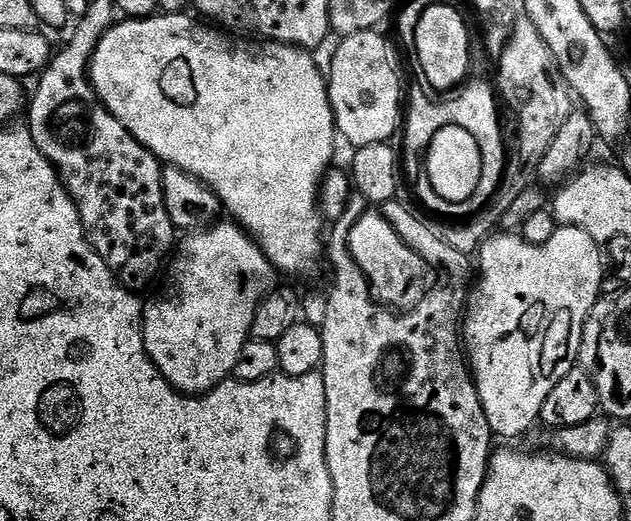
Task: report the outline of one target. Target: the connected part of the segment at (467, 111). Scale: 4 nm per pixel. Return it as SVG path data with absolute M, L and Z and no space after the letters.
M470 78L456 93L442 98L445 99L442 103L436 103L433 97L421 89L410 90L407 95L407 103L415 103L415 99L423 97L423 121L433 121L434 133L439 133L439 129L444 127L467 129L467 133L471 133L471 137L475 137L475 145L479 145L481 176L479 177L477 194L467 201L459 201L458 203L440 201L436 204L438 213L450 215L453 218L450 220L453 221L460 220L462 217L476 216L480 212L477 210L496 193L497 186L500 185L501 178L505 175L505 135L501 132L501 119L497 116L499 99L495 94L494 84L490 80L488 83L485 79L472 79Z

